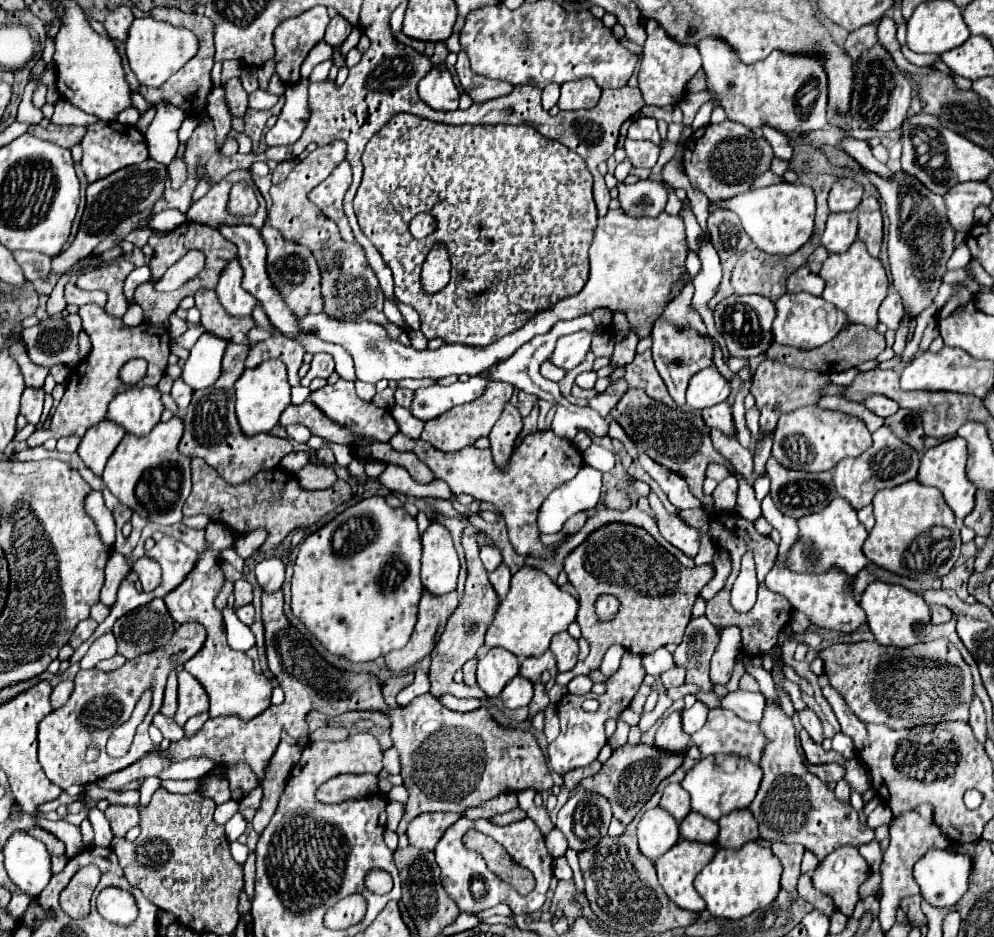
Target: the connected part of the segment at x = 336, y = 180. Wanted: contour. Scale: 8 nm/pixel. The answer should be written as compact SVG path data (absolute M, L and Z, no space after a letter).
M343 161L319 187L315 187L315 191L311 191L309 199L321 207L321 211L333 219L341 231L341 237L345 241L353 241L353 231L347 223L347 217L343 213L343 195L347 193L347 189L351 187L351 165L347 161Z

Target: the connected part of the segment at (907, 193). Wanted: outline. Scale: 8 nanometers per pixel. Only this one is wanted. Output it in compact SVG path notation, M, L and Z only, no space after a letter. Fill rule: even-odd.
M867 171L863 173L871 179L885 201L887 217L891 221L887 251L893 287L901 295L909 319L915 319L921 315L921 311L933 305L943 275L947 273L947 261L955 251L955 229L947 219L943 197L927 191L927 187L923 187L917 179L911 179L911 175L903 175L903 171L899 171L895 179L879 179ZM923 237L927 237L927 241L923 241Z

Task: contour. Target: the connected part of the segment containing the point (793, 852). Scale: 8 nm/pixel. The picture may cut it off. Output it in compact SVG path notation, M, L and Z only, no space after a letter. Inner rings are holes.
M773 843L771 849L781 859L781 865L783 865L781 887L785 891L795 891L797 889L797 879L801 875L799 865L801 865L801 857L803 857L805 849L801 845L789 845L789 843Z

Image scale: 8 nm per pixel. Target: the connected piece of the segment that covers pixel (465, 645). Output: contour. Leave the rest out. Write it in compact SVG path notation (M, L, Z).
M463 536L461 539L466 558L467 578L465 582L465 593L461 603L457 605L457 609L451 613L451 617L447 619L445 631L439 637L435 649L431 651L431 669L429 669L429 679L431 679L431 695L433 697L443 697L445 693L451 693L457 698L477 698L489 699L487 695L479 688L478 685L465 687L464 683L455 683L453 681L453 673L457 669L461 669L461 665L465 665L469 659L475 659L477 649L483 645L483 637L485 631L495 615L495 607L499 605L499 597L493 589L493 585L489 583L487 571L479 559L479 545L473 536Z

